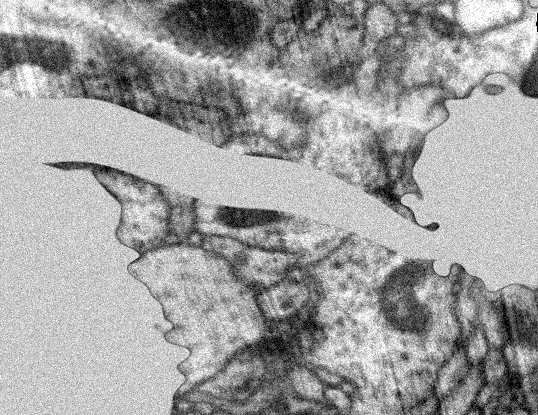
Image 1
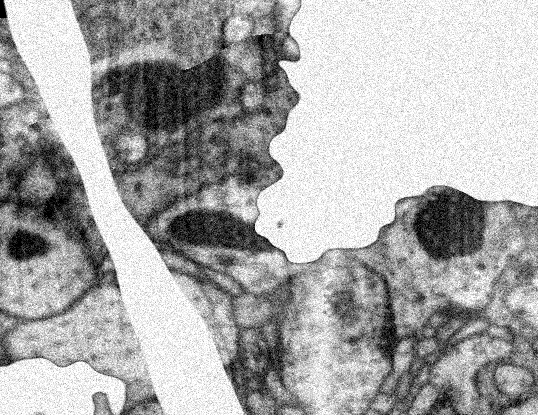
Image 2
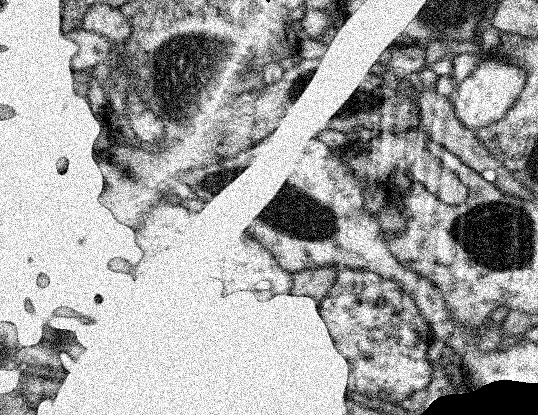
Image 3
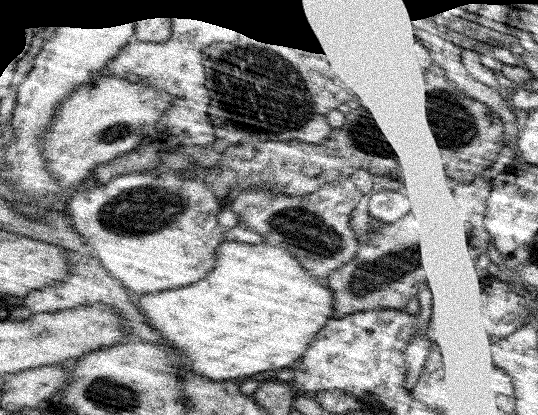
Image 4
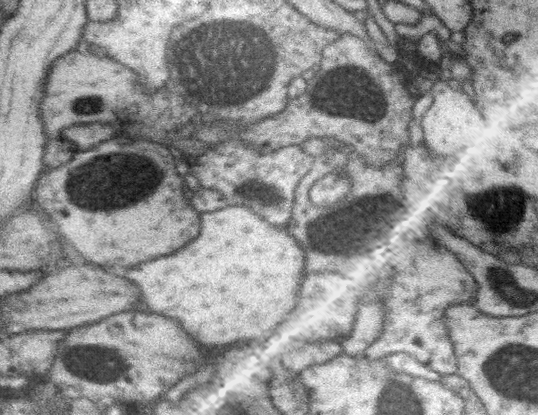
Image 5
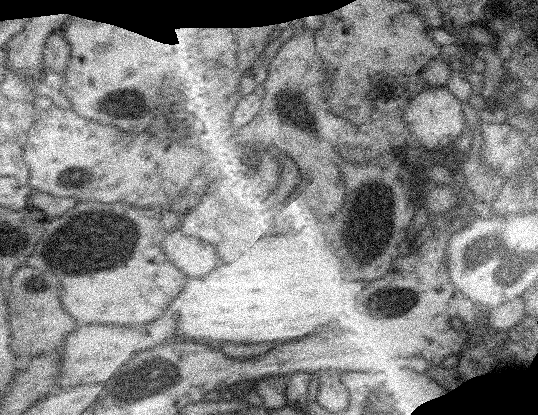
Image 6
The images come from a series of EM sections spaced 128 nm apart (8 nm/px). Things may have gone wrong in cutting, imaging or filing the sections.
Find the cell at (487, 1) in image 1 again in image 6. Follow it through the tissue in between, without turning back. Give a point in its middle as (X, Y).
(436, 115)

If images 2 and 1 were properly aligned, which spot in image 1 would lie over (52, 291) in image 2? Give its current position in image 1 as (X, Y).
(139, 238)

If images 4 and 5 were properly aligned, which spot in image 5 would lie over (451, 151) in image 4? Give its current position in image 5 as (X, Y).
(365, 121)

